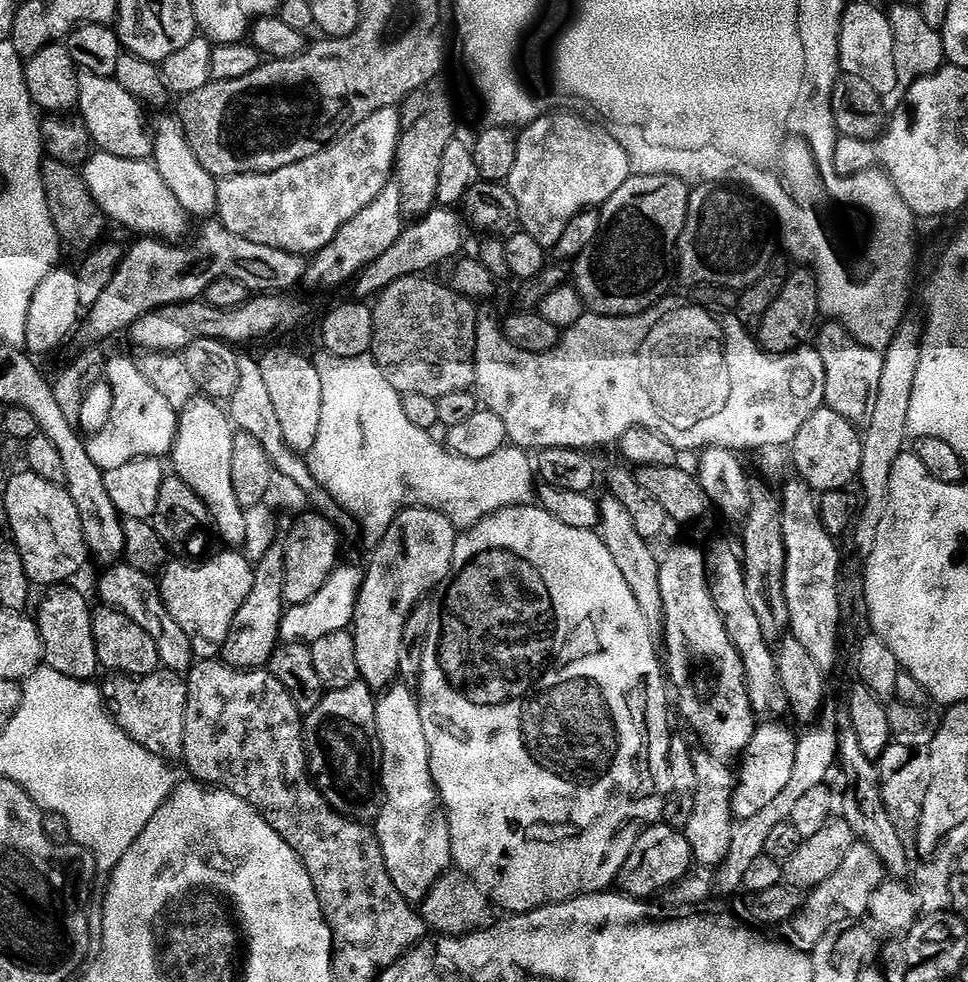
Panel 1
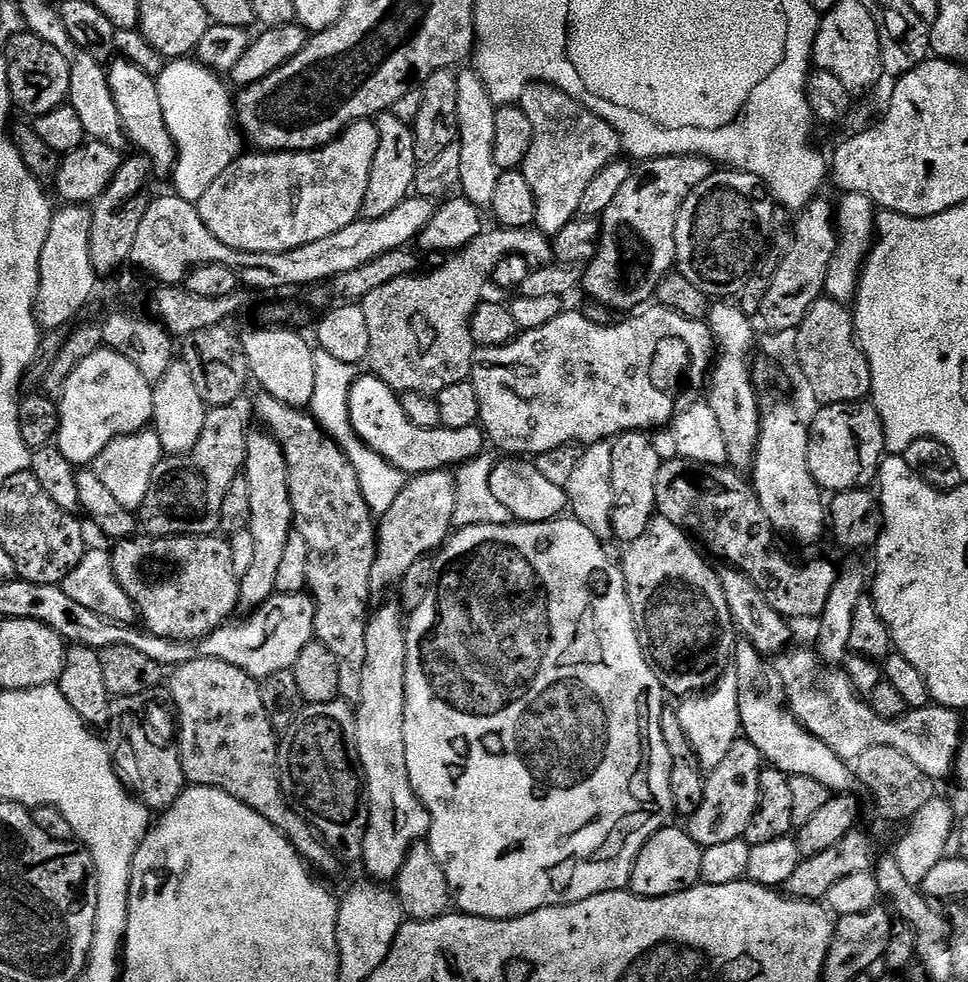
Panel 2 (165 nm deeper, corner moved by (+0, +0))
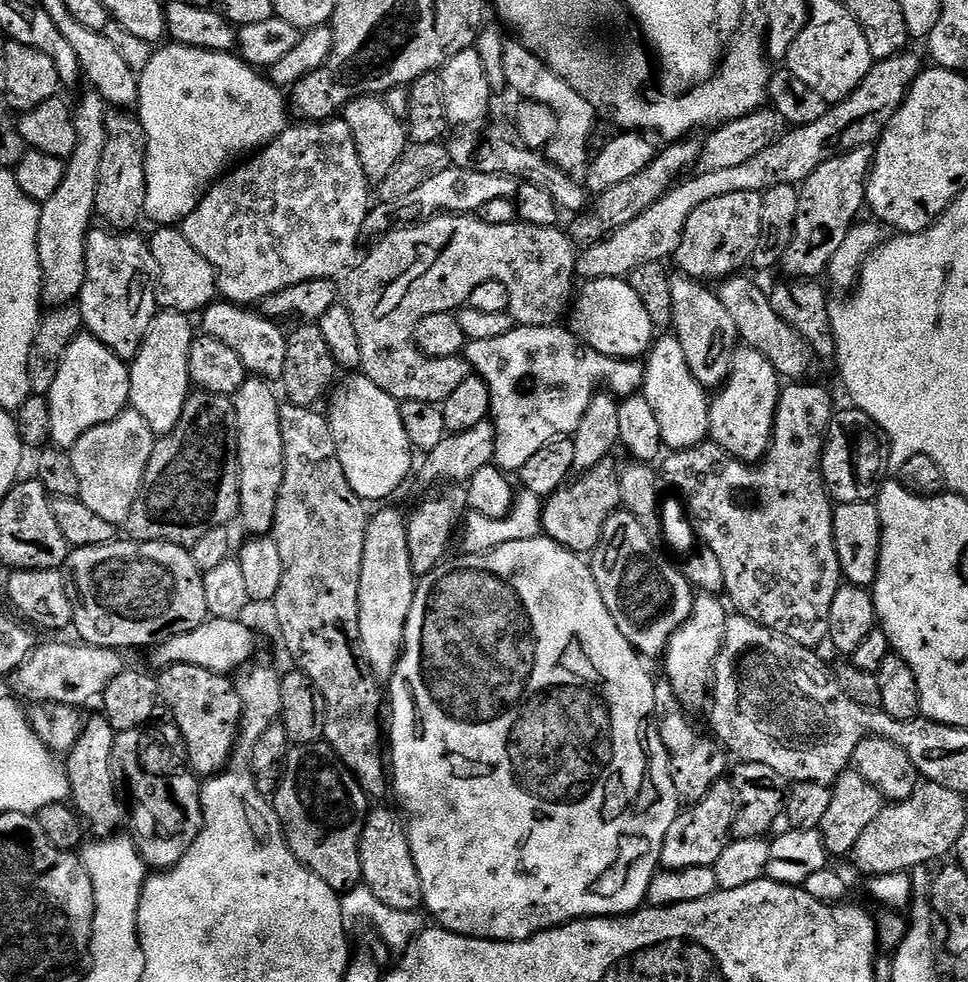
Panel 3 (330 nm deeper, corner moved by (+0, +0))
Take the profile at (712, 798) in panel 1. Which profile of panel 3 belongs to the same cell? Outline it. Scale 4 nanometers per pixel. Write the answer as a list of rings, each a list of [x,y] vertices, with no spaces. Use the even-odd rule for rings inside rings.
[[[700,594],[695,597],[692,606],[692,617],[677,628],[673,636],[676,638],[676,648],[672,648],[672,660],[663,657],[662,668],[668,677],[666,683],[672,689],[673,696],[685,709],[696,708],[705,703],[710,692],[710,671],[716,661],[716,655],[724,641],[724,627],[729,613],[719,604],[712,594]]]

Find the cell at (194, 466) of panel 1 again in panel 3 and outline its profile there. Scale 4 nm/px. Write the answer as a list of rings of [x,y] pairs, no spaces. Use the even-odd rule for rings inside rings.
[[[174,310],[157,311],[154,322],[150,322],[150,330],[146,330],[146,338],[138,350],[138,354],[130,362],[128,377],[130,378],[131,407],[157,434],[172,432],[178,426],[178,418],[182,418],[182,410],[190,395],[190,346],[194,339],[194,324],[183,312]]]

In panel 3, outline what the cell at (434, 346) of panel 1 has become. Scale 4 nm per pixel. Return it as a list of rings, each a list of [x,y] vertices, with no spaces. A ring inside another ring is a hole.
[[[441,214],[433,220],[422,220],[413,225],[413,228],[393,227],[387,236],[379,237],[373,243],[376,245],[364,257],[359,257],[360,265],[358,260],[355,267],[347,273],[346,303],[350,318],[354,318],[354,327],[358,329],[358,342],[362,346],[359,371],[399,402],[409,400],[441,405],[470,375],[468,361],[459,355],[430,357],[420,351],[415,341],[418,324],[427,315],[439,312],[455,313],[465,307],[470,294],[474,294],[474,286],[482,286],[482,282],[502,278],[500,268],[504,268],[504,264],[532,264],[532,300],[544,300],[544,316],[540,316],[540,320],[549,320],[552,326],[559,325],[574,300],[572,280],[577,279],[578,256],[576,252],[572,253],[572,244],[568,241],[567,234],[560,232],[559,227],[540,229],[523,222],[491,225],[480,220],[476,214]]]

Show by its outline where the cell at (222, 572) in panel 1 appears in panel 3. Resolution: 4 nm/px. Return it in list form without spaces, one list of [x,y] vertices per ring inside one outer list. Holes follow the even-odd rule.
[[[117,538],[102,546],[82,546],[71,549],[67,567],[72,568],[70,584],[74,589],[71,627],[81,641],[99,648],[145,648],[169,636],[193,632],[209,619],[206,604],[204,573],[198,570],[191,551],[170,542],[138,542]]]

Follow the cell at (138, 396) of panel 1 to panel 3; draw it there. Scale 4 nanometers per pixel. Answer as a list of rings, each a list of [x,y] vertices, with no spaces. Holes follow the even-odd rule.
[[[87,334],[77,336],[58,366],[54,386],[46,394],[50,408],[51,443],[57,448],[71,450],[86,430],[118,418],[118,414],[130,404],[128,370],[129,365],[117,358],[105,344]]]

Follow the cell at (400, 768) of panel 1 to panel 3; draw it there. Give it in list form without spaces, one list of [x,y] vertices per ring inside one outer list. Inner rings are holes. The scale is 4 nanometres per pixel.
[[[384,508],[373,515],[366,530],[366,550],[362,558],[362,582],[358,590],[358,630],[360,654],[377,678],[391,677],[404,651],[404,627],[414,602],[418,577],[410,566],[408,521],[396,508]]]

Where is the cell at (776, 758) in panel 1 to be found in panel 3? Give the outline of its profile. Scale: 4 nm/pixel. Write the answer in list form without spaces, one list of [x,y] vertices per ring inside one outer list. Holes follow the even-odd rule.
[[[713,790],[706,794],[697,804],[685,807],[677,815],[676,821],[666,830],[666,838],[662,842],[660,864],[665,869],[693,868],[694,866],[712,867],[718,854],[730,842],[732,830],[732,809],[734,807],[727,791]]]

